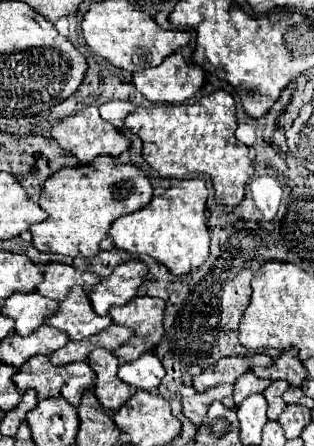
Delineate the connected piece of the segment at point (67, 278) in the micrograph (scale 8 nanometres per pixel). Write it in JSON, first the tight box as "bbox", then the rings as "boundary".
{"bbox":[36,262,100,300],"boundary":[[[52,262],[42,266],[42,274],[44,274],[44,282],[36,286],[36,292],[44,294],[46,298],[54,298],[54,300],[64,300],[68,290],[72,286],[82,286],[86,292],[92,290],[92,286],[96,286],[100,282],[100,276],[94,272],[80,272],[74,266],[68,264],[60,264],[60,262]]]}

